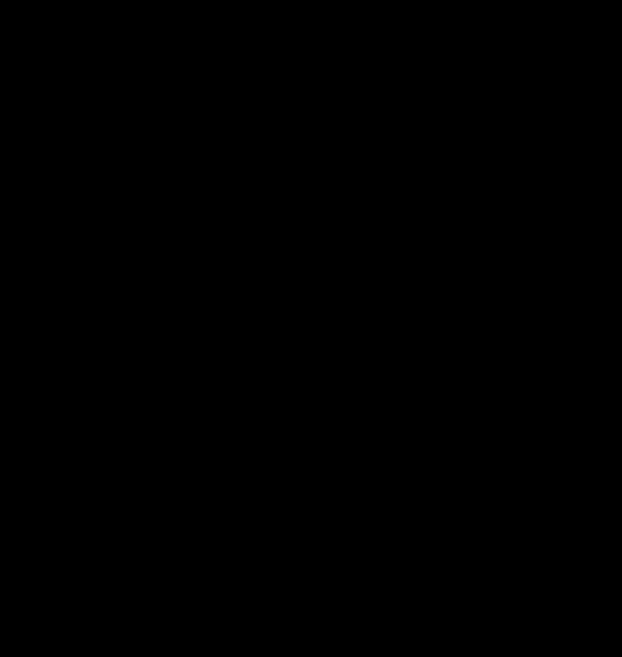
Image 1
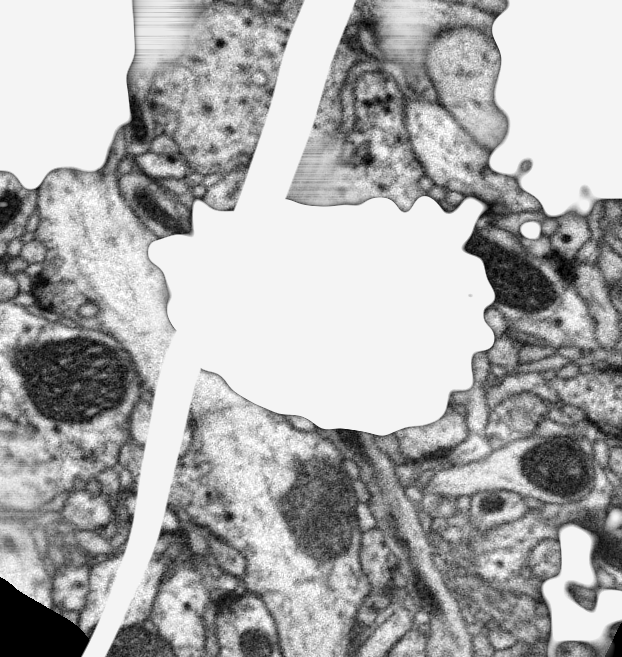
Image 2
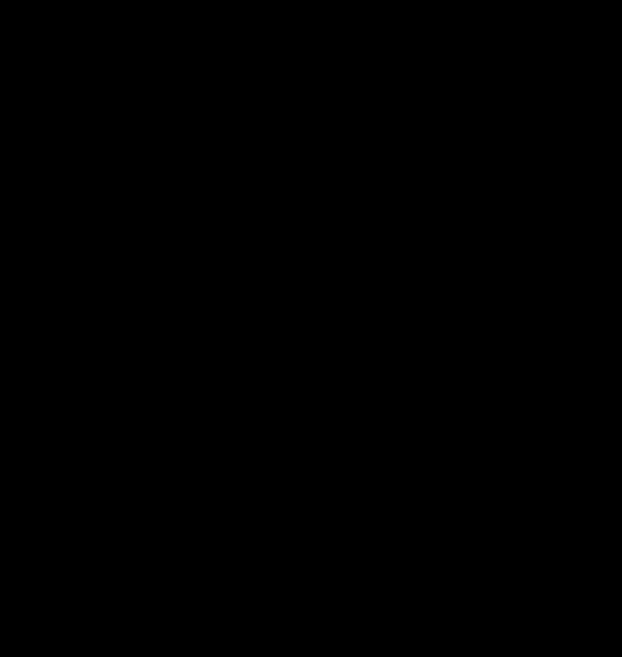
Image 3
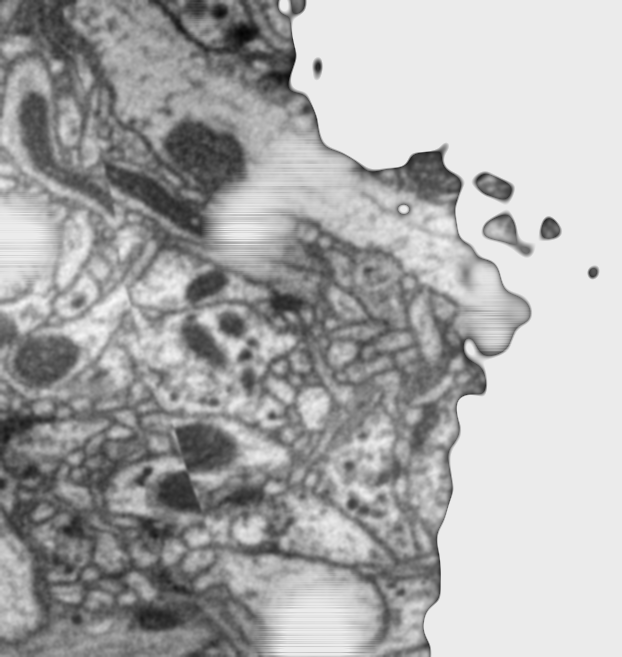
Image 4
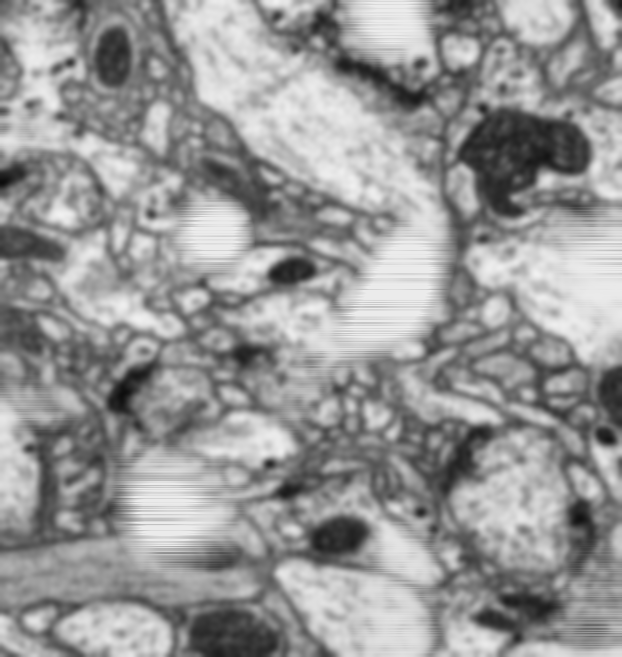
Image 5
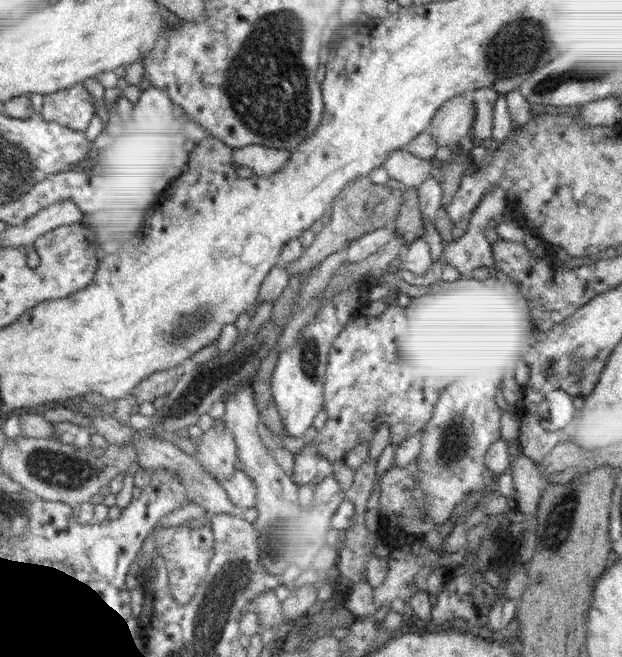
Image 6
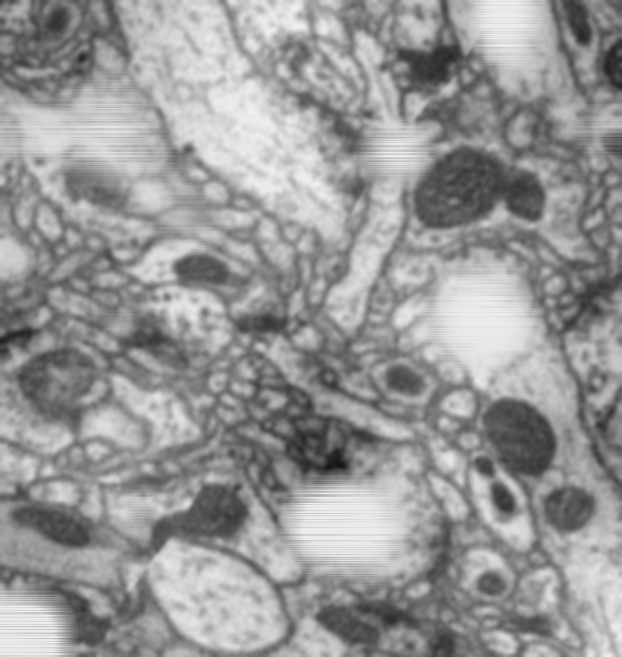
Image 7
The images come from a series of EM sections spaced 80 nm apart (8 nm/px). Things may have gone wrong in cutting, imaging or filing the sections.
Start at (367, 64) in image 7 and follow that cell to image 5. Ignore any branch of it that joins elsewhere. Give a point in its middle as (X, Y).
(422, 60)

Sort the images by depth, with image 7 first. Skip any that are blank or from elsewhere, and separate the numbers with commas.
7, 5, 6, 4, 2

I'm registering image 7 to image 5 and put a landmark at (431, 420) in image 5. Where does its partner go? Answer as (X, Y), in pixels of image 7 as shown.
(314, 413)

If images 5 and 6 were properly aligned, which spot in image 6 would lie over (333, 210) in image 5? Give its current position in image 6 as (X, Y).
(260, 294)

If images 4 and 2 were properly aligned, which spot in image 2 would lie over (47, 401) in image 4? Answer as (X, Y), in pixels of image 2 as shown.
(574, 431)

